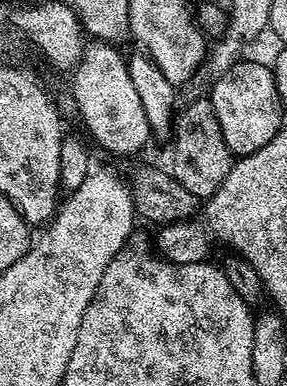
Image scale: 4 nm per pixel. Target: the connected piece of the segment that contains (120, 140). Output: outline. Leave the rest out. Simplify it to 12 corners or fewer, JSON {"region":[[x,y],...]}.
{"region":[[85,44],[70,73],[87,136],[108,155],[152,133],[115,44]]}

